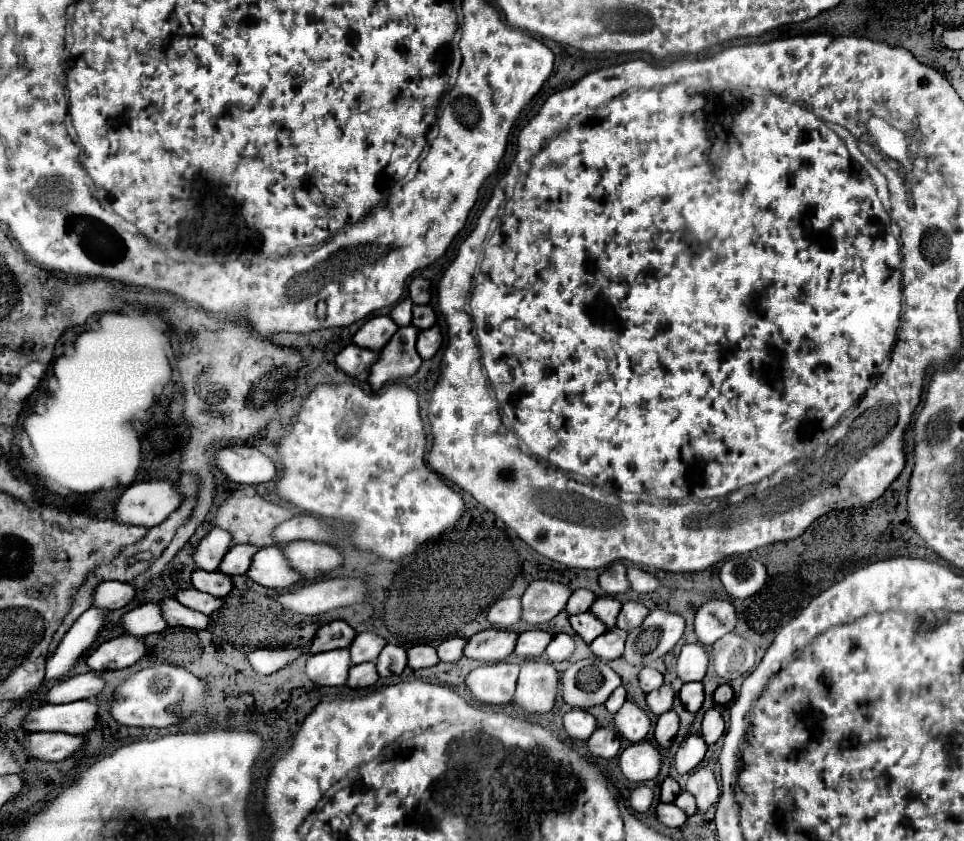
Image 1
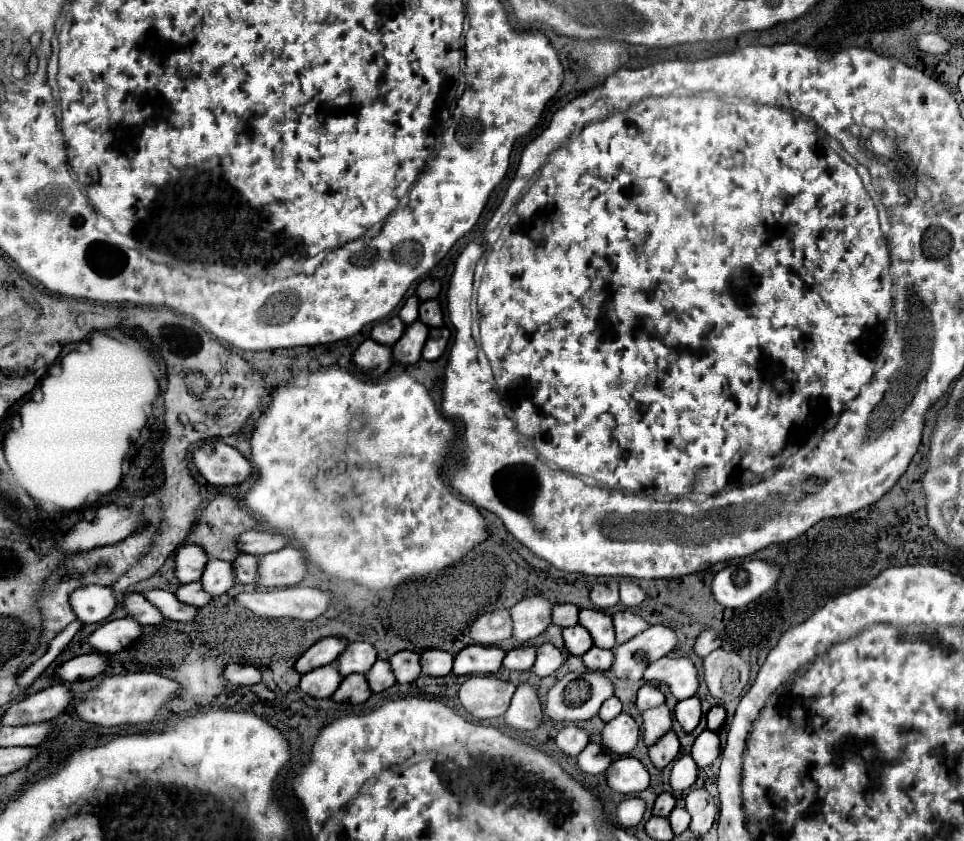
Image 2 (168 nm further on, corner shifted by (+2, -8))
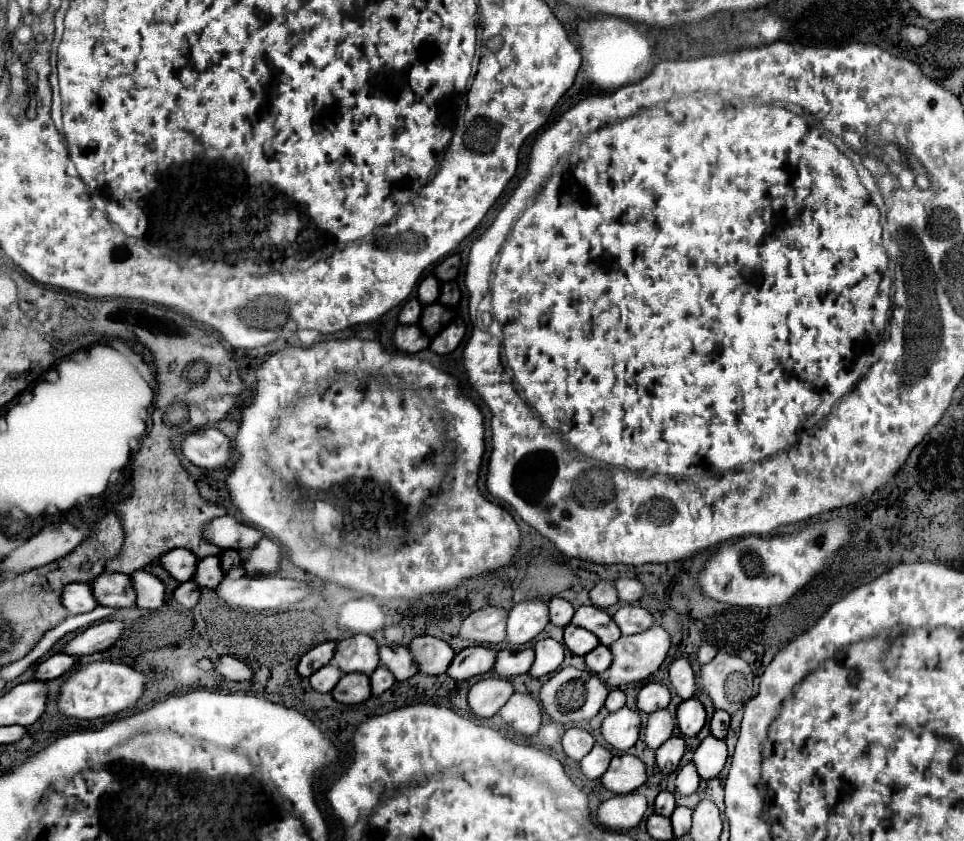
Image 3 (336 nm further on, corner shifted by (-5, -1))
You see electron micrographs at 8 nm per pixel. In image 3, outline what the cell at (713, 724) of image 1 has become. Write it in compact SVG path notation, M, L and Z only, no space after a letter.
M707 736L701 746L695 750L693 764L697 768L697 774L703 780L717 778L727 762L727 744L723 740L715 740L713 736Z

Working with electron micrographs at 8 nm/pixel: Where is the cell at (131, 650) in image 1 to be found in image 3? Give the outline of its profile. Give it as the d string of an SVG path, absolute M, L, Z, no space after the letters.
M53 654L53 656L49 656L47 660L43 660L43 662L37 666L37 670L35 670L35 680L47 682L47 680L59 678L59 676L63 676L65 672L69 672L73 664L75 664L75 658L71 658L71 656L67 656L67 654Z

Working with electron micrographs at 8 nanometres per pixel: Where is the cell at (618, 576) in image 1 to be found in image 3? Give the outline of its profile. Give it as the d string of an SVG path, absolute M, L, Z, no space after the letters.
M599 582L599 584L589 592L589 598L591 598L591 604L597 606L597 608L607 608L607 606L613 606L613 604L619 602L613 582Z

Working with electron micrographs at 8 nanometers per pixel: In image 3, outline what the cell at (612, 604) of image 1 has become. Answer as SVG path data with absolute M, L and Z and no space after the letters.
M579 606L573 614L571 624L593 632L603 646L611 646L621 636L613 618L595 606Z

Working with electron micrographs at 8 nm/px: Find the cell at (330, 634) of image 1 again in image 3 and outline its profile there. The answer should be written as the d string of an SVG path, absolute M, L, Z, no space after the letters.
M323 642L323 644L315 646L313 650L309 650L309 652L301 658L301 662L299 662L299 666L297 666L299 676L307 678L307 676L311 676L313 672L317 672L321 666L329 664L331 658L333 658L333 650L335 650L335 642Z

